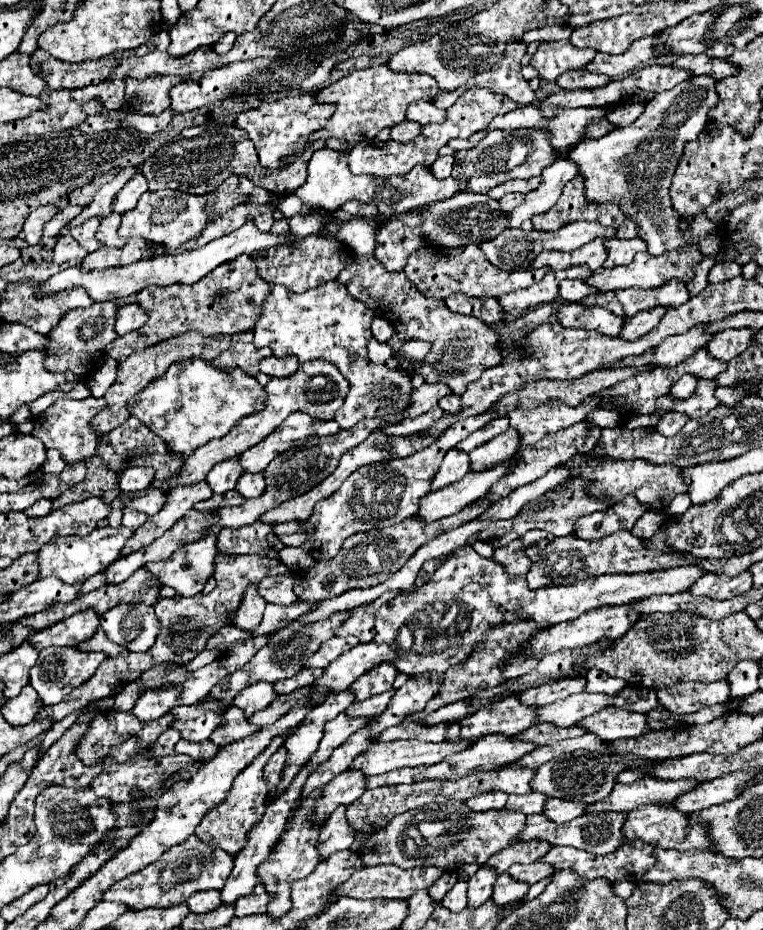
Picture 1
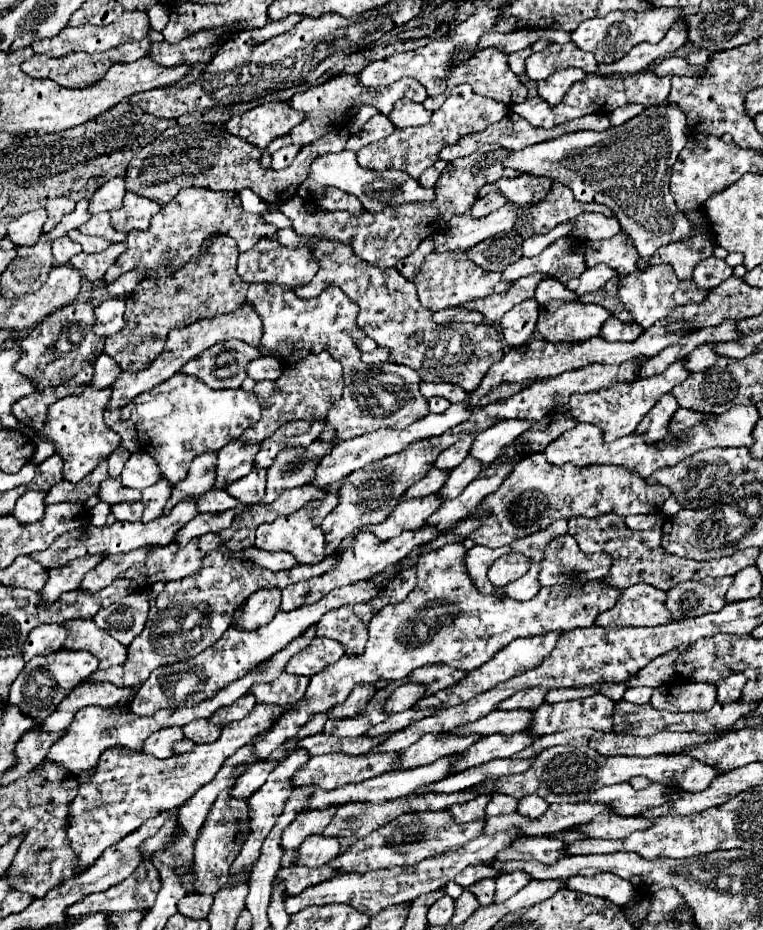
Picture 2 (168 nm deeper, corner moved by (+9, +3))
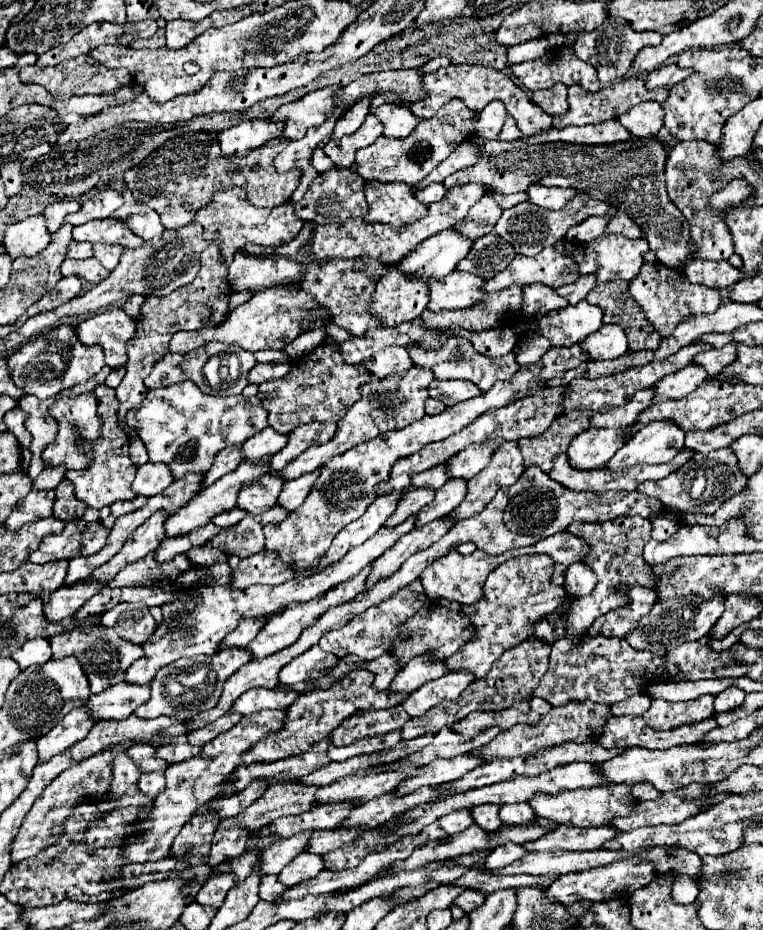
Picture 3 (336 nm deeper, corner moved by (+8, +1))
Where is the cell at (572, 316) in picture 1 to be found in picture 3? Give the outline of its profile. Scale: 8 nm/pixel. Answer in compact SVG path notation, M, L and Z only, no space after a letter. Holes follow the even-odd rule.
M585 300L575 306L565 306L561 310L551 310L539 320L541 334L553 346L571 346L583 342L589 334L603 326L603 312L599 306L591 306Z

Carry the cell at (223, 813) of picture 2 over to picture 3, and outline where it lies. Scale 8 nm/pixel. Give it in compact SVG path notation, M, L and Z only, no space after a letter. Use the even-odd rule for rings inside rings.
M215 868L211 878L201 886L201 890L199 890L195 900L199 904L203 904L203 906L215 906L215 908L219 908L223 904L225 894L229 892L229 888L233 884L235 882L231 880L231 874L219 874L219 870Z

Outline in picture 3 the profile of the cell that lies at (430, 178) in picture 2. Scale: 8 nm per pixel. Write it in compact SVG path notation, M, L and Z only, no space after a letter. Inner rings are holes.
M433 182L433 184L417 190L415 196L423 204L433 204L433 202L437 202L437 200L441 200L445 196L445 186L441 182Z

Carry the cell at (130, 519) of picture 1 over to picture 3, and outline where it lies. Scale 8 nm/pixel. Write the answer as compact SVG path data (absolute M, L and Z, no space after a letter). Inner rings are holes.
M135 498L135 500L127 500L127 502L115 502L113 506L111 506L111 514L115 516L115 518L119 518L119 516L123 516L123 514L127 514L127 512L133 512L133 510L137 510L137 508L141 508L141 502L143 502L145 498Z

